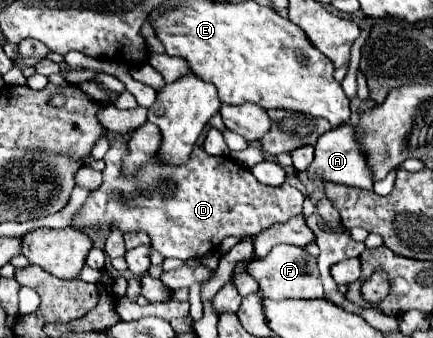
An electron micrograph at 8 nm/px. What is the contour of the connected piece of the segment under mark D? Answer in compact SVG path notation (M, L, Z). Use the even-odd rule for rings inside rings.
M121 138L111 144L109 152L105 154L105 170L103 170L103 184L95 192L89 194L87 202L77 210L77 214L71 220L71 228L83 230L83 228L119 228L125 232L147 232L151 238L151 248L155 248L165 258L203 258L207 254L207 248L213 250L221 244L225 236L237 236L247 234L253 236L261 232L263 228L269 228L271 224L291 220L301 214L305 196L293 188L289 182L283 182L281 186L267 186L255 180L255 176L235 164L231 158L219 158L209 156L201 146L195 146L195 152L191 152L191 160L187 164L179 164L179 168L167 168L167 164L155 164L155 154L147 164L143 164L133 174L123 172L123 160L129 154L129 140Z

